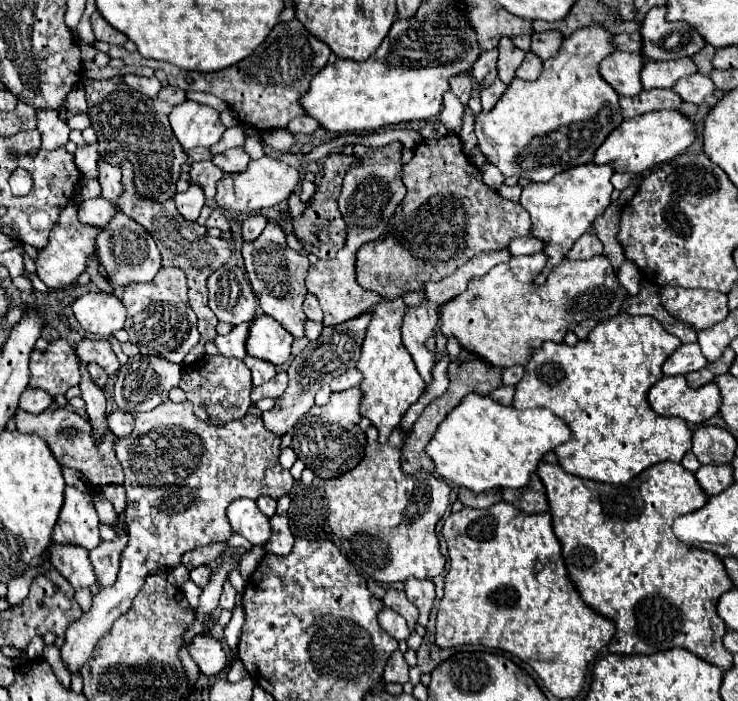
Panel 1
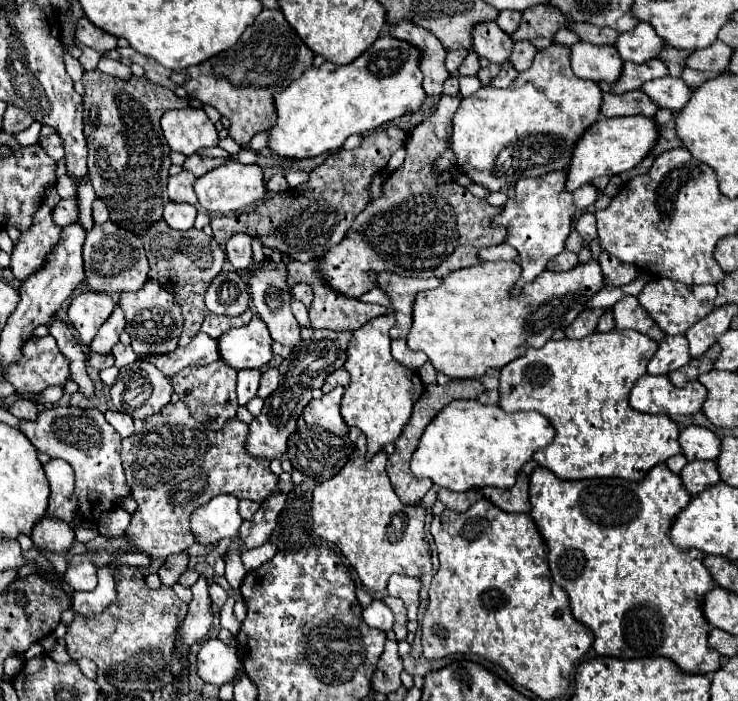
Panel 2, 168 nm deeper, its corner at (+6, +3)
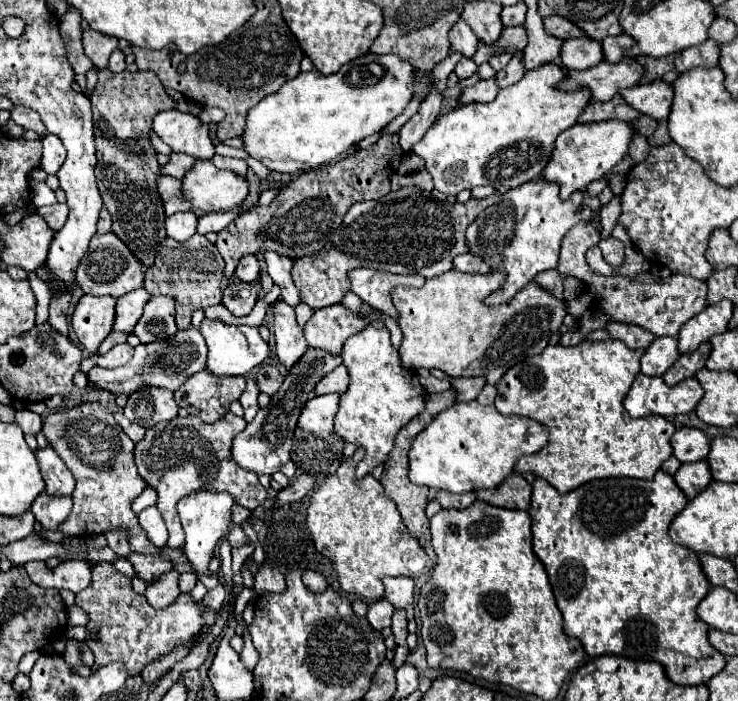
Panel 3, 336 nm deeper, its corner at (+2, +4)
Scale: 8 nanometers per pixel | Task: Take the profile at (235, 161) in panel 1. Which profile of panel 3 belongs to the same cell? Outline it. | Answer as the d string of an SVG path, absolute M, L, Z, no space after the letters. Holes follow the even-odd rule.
M171 154L169 156L169 164L161 168L163 174L175 176L175 178L183 178L185 172L189 172L189 168L195 166L195 158L191 156L183 156L183 154Z

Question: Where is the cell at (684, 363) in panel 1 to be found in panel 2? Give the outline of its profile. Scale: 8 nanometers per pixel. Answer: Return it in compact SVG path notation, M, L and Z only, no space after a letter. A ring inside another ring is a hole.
M665 337L659 341L659 349L647 365L649 375L667 375L679 367L683 367L691 355L687 353L687 339L679 337Z

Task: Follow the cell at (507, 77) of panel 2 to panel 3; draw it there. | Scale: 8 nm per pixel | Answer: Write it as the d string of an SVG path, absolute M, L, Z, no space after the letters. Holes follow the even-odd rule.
M495 76L489 78L489 80L479 80L475 86L471 88L465 88L465 92L461 94L461 102L467 104L467 102L491 102L495 100L499 92L499 86L495 86Z

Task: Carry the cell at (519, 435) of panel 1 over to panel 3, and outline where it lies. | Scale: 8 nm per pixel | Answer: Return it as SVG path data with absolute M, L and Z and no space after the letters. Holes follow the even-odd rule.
M457 402L439 412L435 420L413 440L409 450L409 480L419 486L447 490L453 494L477 488L497 488L521 456L547 444L547 428L525 416L503 416L493 406Z

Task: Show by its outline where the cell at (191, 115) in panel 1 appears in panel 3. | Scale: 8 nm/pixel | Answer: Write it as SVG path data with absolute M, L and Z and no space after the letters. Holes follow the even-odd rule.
M179 110L159 112L153 120L155 134L173 148L173 152L183 152L199 160L213 158L215 144L209 138L209 126L197 116Z

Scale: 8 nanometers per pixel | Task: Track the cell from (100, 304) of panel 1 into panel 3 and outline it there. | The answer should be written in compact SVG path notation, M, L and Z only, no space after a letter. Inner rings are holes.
M83 296L73 312L71 326L79 342L95 354L103 338L109 336L115 320L115 298L111 296Z

